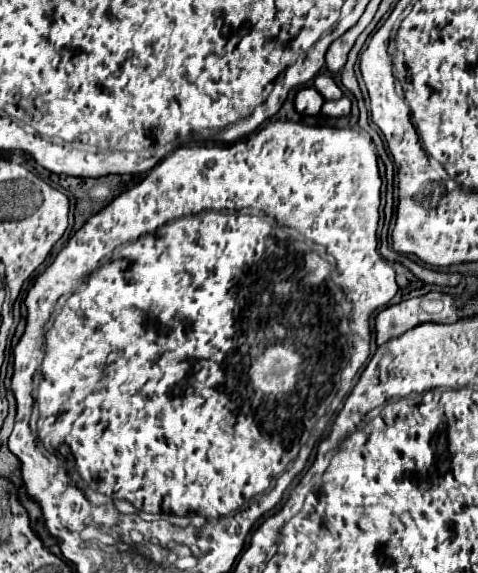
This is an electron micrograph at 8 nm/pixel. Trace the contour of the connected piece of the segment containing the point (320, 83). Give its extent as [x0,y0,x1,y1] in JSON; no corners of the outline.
[313,75,343,101]

